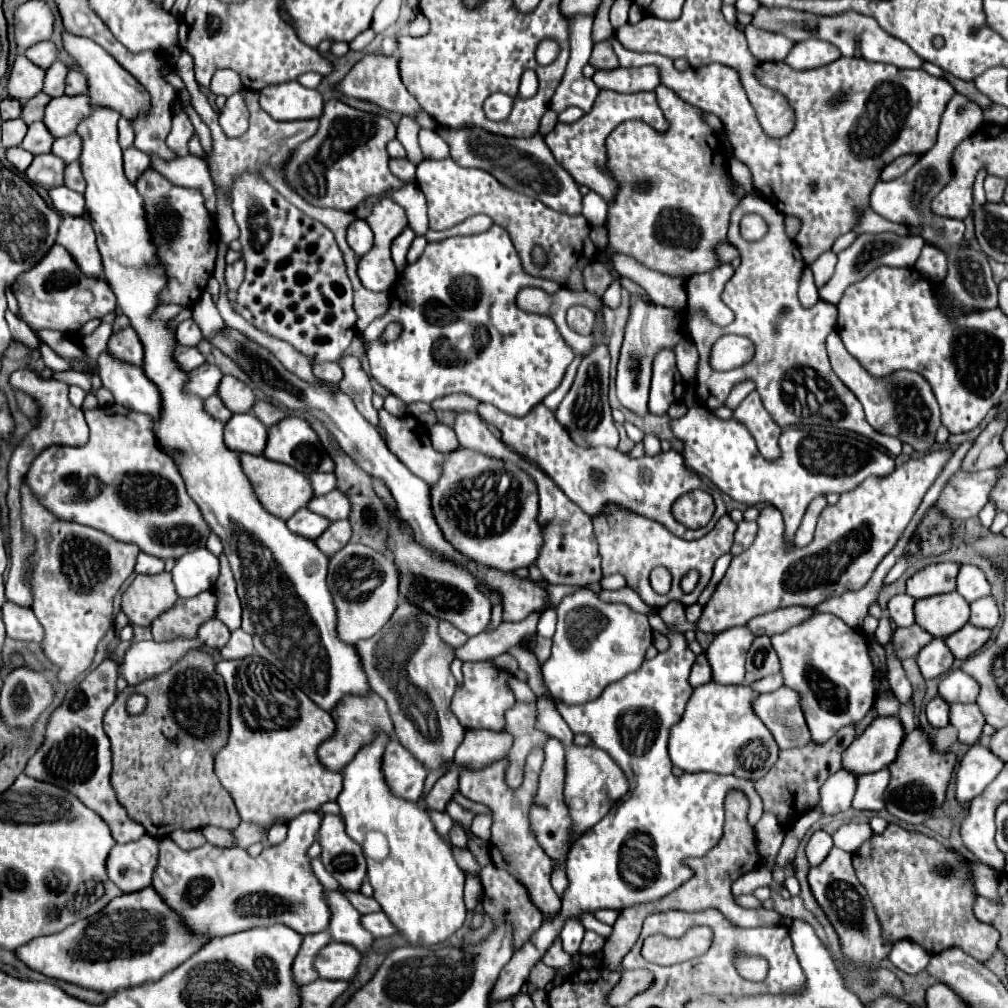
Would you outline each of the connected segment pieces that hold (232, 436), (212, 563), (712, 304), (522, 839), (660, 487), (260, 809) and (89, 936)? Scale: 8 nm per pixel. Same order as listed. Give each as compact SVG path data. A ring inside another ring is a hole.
M233 414L225 424L225 444L235 452L263 454L267 444L267 426L255 414Z
M207 548L183 554L173 566L173 584L181 598L193 598L213 590L219 578L219 558Z
M721 264L713 272L693 274L687 280L687 310L701 310L713 324L729 326L733 322L733 312L721 302L721 292L733 272L731 264Z
M535 748L529 752L525 762L525 780L519 790L511 790L505 786L505 760L497 760L481 770L471 770L461 766L459 768L459 788L461 794L473 802L485 804L493 810L493 828L491 828L491 860L499 868L507 868L529 892L529 898L535 906L547 916L547 912L559 912L559 896L551 888L551 860L539 848L535 834L529 828L527 812L535 794L535 784L539 782L539 772L543 766L543 750Z
M479 404L477 412L483 416L483 420L487 424L493 424L501 430L503 442L511 444L517 452L535 460L545 470L545 474L565 492L565 496L569 500L573 500L589 516L597 516L603 512L605 504L617 502L633 512L639 512L641 516L661 522L679 538L695 540L695 538L705 536L709 530L713 530L717 520L727 512L721 490L717 486L713 486L711 482L705 482L691 470L687 470L683 464L683 456L675 450L661 452L657 456L629 458L627 454L623 454L617 448L607 448L607 446L581 448L571 440L569 432L557 422L555 414L549 408L545 408L545 404L537 404L527 416L521 416L521 418L501 412L493 404ZM695 488L703 488L705 492L709 492L717 502L717 510L715 510L713 520L705 528L693 530L695 534L689 534L689 528L679 524L673 518L671 506L673 506L673 500L677 500L679 496L683 496Z
M249 656L245 660L223 660L217 664L217 672L225 678L231 698L231 736L227 746L215 758L215 774L223 788L227 788L235 800L241 820L251 820L261 826L273 824L279 816L291 820L307 810L319 810L321 804L337 800L341 794L343 778L339 772L327 770L319 764L317 748L335 734L335 722L329 712L323 712L311 702L283 672L261 656Z
M149 886L111 900L103 912L87 920L77 920L63 932L31 940L23 948L17 948L17 956L31 970L49 978L67 980L99 992L117 992L159 980L199 952L209 940L211 936L207 934L191 932L183 918L167 908L165 900Z

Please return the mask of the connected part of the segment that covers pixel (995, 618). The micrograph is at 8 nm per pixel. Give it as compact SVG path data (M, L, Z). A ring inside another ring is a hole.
M993 596L979 598L971 602L971 618L969 622L979 628L995 628L999 624L999 608Z

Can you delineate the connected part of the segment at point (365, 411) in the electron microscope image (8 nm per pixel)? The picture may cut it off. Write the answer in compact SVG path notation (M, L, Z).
M341 356L339 366L343 368L343 380L339 382L341 392L345 392L355 402L359 414L365 420L369 420L371 424L377 426L377 422L379 422L377 410L371 404L373 390L371 390L369 376L361 368L361 362L355 356Z

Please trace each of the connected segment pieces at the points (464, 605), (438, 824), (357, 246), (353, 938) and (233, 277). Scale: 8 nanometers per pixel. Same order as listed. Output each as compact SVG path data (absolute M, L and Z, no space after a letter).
M391 516L391 540L389 548L393 552L393 560L401 572L399 594L401 598L413 600L419 608L429 612L439 620L447 620L467 636L477 636L485 632L491 618L491 602L487 594L479 590L479 582L467 572L465 566L457 566L445 560L435 558L433 552L427 552L419 542L413 540L409 530L403 530L401 520Z
M429 810L429 816L431 816L437 832L439 832L443 838L447 838L447 836L449 836L449 830L453 828L455 822L453 822L445 812L433 812L433 810Z
M355 220L349 226L349 230L347 230L347 242L355 250L357 256L363 256L363 254L369 252L369 248L373 246L373 232L365 224L365 220Z
M327 890L325 895L331 910L329 930L333 932L333 940L352 944L360 952L367 952L375 942L375 936L361 928L361 914L341 892Z
M237 260L233 264L227 264L225 278L227 278L229 290L237 290L241 286L241 282L243 282L243 276L245 276L245 262L243 260Z

